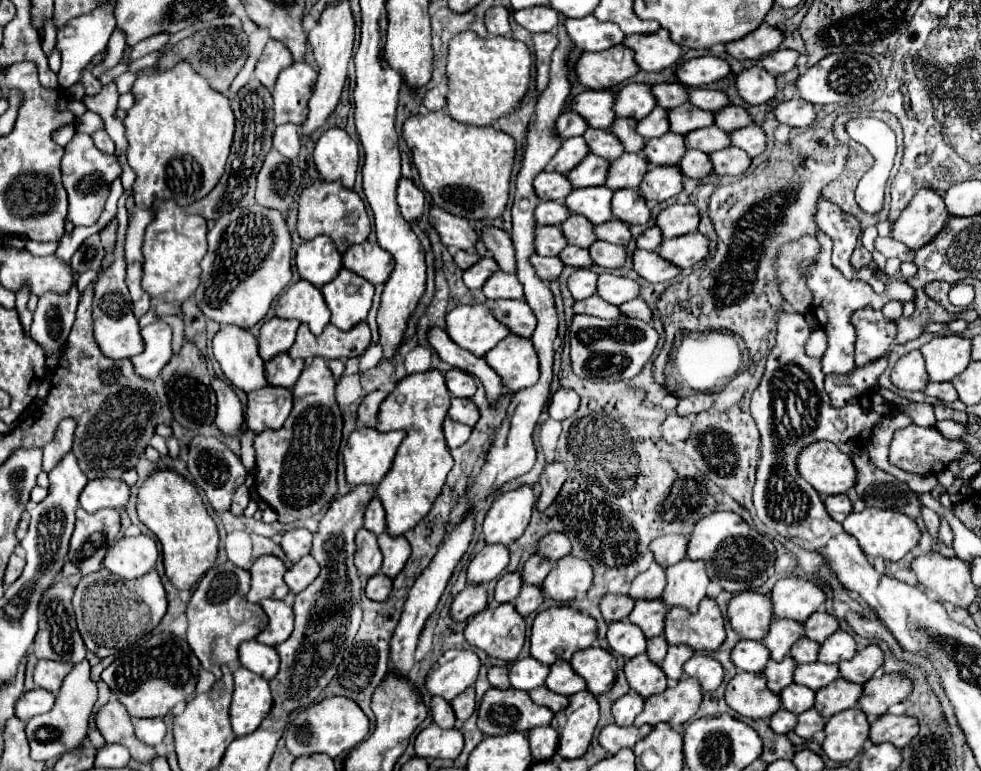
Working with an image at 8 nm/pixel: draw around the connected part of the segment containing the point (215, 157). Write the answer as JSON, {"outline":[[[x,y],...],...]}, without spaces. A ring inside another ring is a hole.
{"outline":[[[187,60],[173,68],[139,72],[131,92],[135,104],[127,110],[127,160],[135,172],[133,192],[139,208],[151,208],[155,196],[175,198],[179,206],[201,200],[215,188],[229,156],[235,116],[229,98],[209,86]]]}

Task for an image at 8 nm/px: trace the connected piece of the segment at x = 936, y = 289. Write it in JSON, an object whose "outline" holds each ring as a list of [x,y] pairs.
{"outline":[[[937,280],[925,286],[925,294],[927,294],[927,296],[931,296],[933,300],[937,300],[945,310],[953,312],[955,308],[953,308],[953,304],[951,304],[949,298],[947,298],[949,290],[951,290],[951,284],[947,284],[947,282],[937,282]]]}

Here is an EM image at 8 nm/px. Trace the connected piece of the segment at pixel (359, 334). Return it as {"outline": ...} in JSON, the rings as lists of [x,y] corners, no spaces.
{"outline":[[[367,322],[357,324],[349,332],[343,332],[333,324],[327,324],[325,330],[318,336],[309,332],[305,324],[301,324],[297,330],[297,338],[289,348],[289,356],[301,358],[301,360],[315,356],[321,356],[327,360],[333,360],[333,358],[347,360],[353,356],[361,356],[367,350],[369,342],[371,342],[371,332]]]}

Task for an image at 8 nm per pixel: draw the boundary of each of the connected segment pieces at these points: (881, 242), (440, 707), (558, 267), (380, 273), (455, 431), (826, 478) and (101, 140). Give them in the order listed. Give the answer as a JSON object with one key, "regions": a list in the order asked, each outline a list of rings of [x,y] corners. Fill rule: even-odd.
{"regions":[[[[877,238],[875,240],[875,250],[879,250],[885,258],[899,258],[899,260],[913,260],[915,252],[907,248],[905,244],[899,244],[893,238]]],[[[433,696],[429,708],[431,708],[433,722],[435,722],[437,726],[441,726],[441,728],[453,728],[453,726],[455,726],[457,718],[455,718],[453,708],[451,708],[451,704],[449,704],[447,700],[443,700],[443,698],[439,698],[439,696]]],[[[533,254],[533,256],[531,256],[531,266],[535,268],[535,274],[537,274],[543,282],[557,280],[559,274],[561,274],[561,270],[563,270],[563,264],[559,262],[557,256],[553,256],[553,258],[545,258],[545,256]]],[[[365,240],[347,248],[343,254],[343,268],[363,276],[371,284],[385,284],[393,270],[393,256],[377,242]]],[[[445,418],[443,430],[445,430],[445,438],[447,438],[447,446],[449,448],[463,446],[469,440],[469,436],[471,436],[471,428],[469,426],[455,424],[451,418]]],[[[813,442],[797,456],[797,472],[821,494],[843,494],[855,486],[855,466],[831,442]]],[[[99,130],[99,132],[93,132],[91,134],[91,138],[93,138],[93,142],[95,142],[95,146],[101,150],[101,152],[115,152],[115,144],[113,144],[113,140],[107,136],[107,132],[105,130]]]]}

